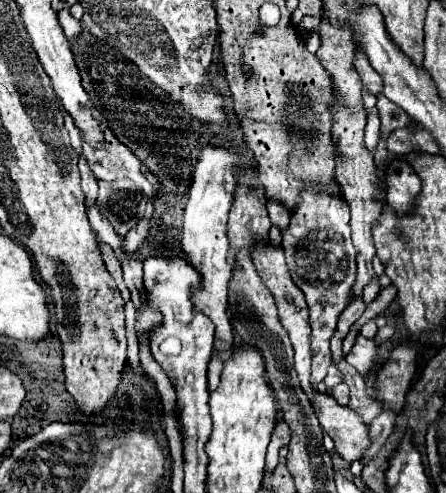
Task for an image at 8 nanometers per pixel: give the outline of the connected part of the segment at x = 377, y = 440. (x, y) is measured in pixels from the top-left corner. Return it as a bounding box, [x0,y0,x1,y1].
[362,410,396,464]

